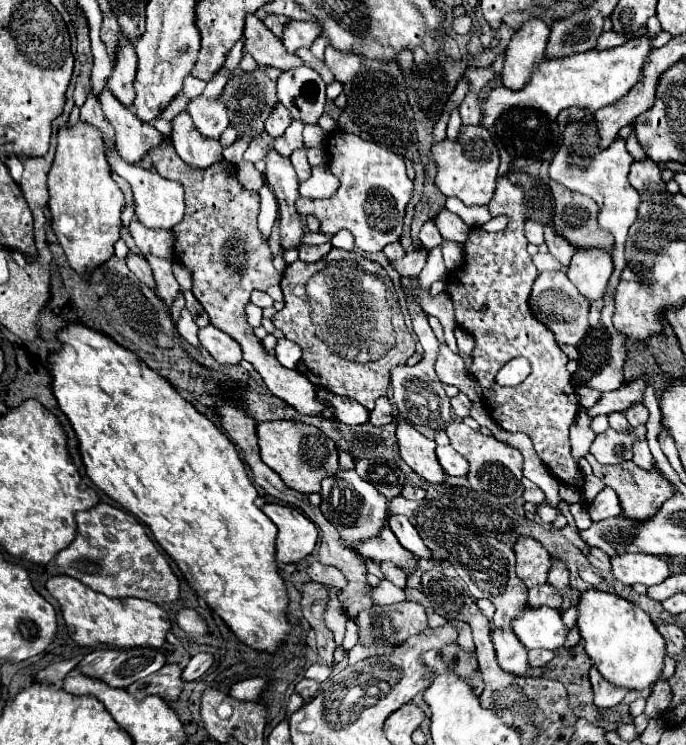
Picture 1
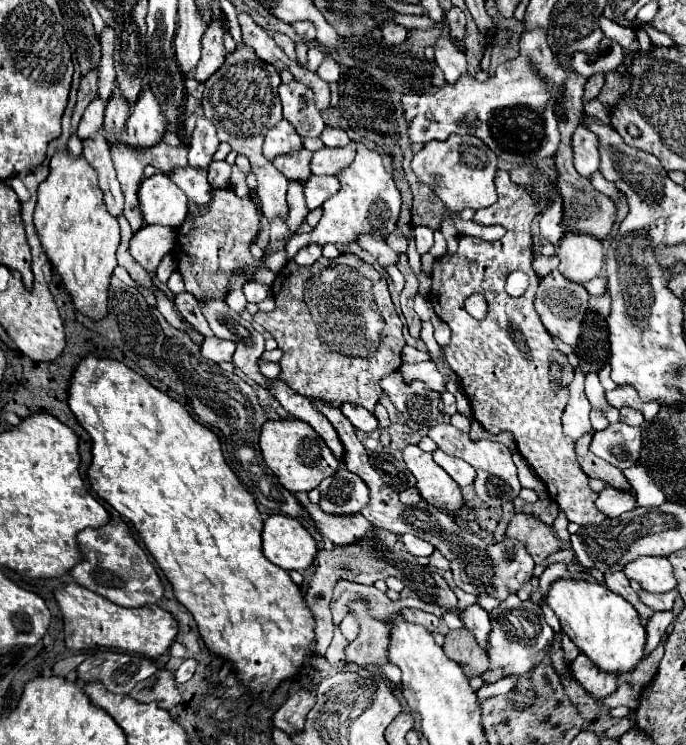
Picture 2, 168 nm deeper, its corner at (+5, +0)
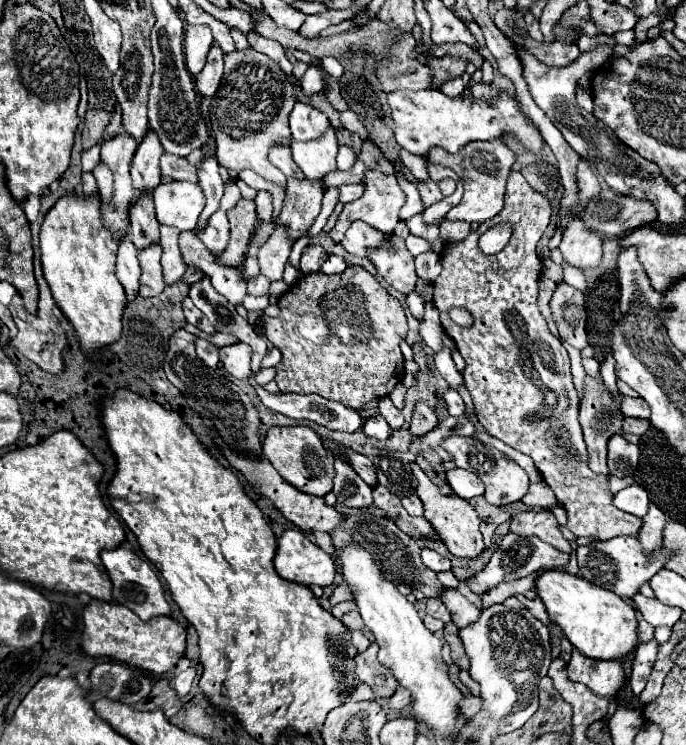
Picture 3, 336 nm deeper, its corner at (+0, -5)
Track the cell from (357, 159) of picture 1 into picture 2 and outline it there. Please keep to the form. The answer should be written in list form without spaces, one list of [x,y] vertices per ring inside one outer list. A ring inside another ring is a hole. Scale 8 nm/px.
[[[358,143],[358,151],[356,151],[356,159],[352,161],[352,165],[342,171],[342,175],[338,175],[342,189],[338,191],[338,195],[330,197],[322,209],[324,215],[318,223],[318,227],[312,233],[306,235],[292,235],[288,245],[286,245],[286,259],[292,261],[294,255],[306,247],[306,243],[318,243],[318,245],[326,245],[326,243],[354,243],[356,237],[360,233],[370,233],[374,237],[386,237],[396,229],[396,221],[400,215],[400,193],[394,185],[392,175],[386,171],[382,157],[376,151],[366,149],[362,143]]]

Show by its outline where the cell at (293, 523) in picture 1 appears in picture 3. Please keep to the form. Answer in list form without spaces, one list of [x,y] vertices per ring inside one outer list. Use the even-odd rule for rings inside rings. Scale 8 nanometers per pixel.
[[[287,528],[281,534],[273,564],[281,578],[297,584],[329,586],[335,582],[335,564],[331,556],[297,528]]]

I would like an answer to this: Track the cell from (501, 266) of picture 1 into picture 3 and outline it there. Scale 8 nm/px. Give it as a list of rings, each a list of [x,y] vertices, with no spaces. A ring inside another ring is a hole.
[[[511,172],[507,180],[505,208],[499,212],[499,216],[479,224],[479,228],[473,230],[465,240],[451,242],[445,246],[441,254],[443,270],[433,282],[433,302],[439,308],[445,334],[453,338],[459,354],[467,364],[463,370],[463,378],[473,398],[475,414],[479,422],[491,436],[503,440],[507,446],[523,454],[529,454],[535,460],[537,470],[541,472],[547,486],[555,492],[557,502],[563,504],[563,508],[567,510],[567,528],[575,536],[593,536],[599,540],[637,534],[643,524],[641,518],[615,508],[611,504],[613,494],[609,492],[609,484],[607,484],[609,478],[593,474],[587,466],[587,450],[577,420],[579,398],[571,380],[573,376],[571,376],[569,354],[561,346],[561,342],[549,332],[547,322],[537,308],[537,282],[541,276],[541,260],[535,252],[535,246],[543,236],[549,220],[551,220],[549,200],[537,190],[533,190],[527,184],[527,180],[521,176],[521,172]],[[499,222],[509,222],[513,228],[513,236],[501,252],[487,256],[479,250],[477,240],[483,234],[483,230]],[[451,308],[465,308],[473,316],[473,324],[467,328],[455,324],[449,318]]]

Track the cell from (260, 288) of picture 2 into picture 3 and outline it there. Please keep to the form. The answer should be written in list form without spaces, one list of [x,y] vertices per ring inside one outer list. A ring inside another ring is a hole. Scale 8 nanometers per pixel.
[[[259,274],[249,282],[249,294],[251,296],[269,296],[269,284],[271,282]]]

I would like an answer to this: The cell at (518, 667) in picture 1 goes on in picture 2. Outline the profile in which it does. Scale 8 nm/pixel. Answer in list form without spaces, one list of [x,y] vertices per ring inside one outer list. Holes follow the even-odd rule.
[[[470,605],[466,609],[460,611],[460,619],[464,623],[466,629],[470,629],[478,641],[478,645],[482,649],[486,649],[486,635],[490,633],[490,619],[488,619],[488,613],[478,605]]]

